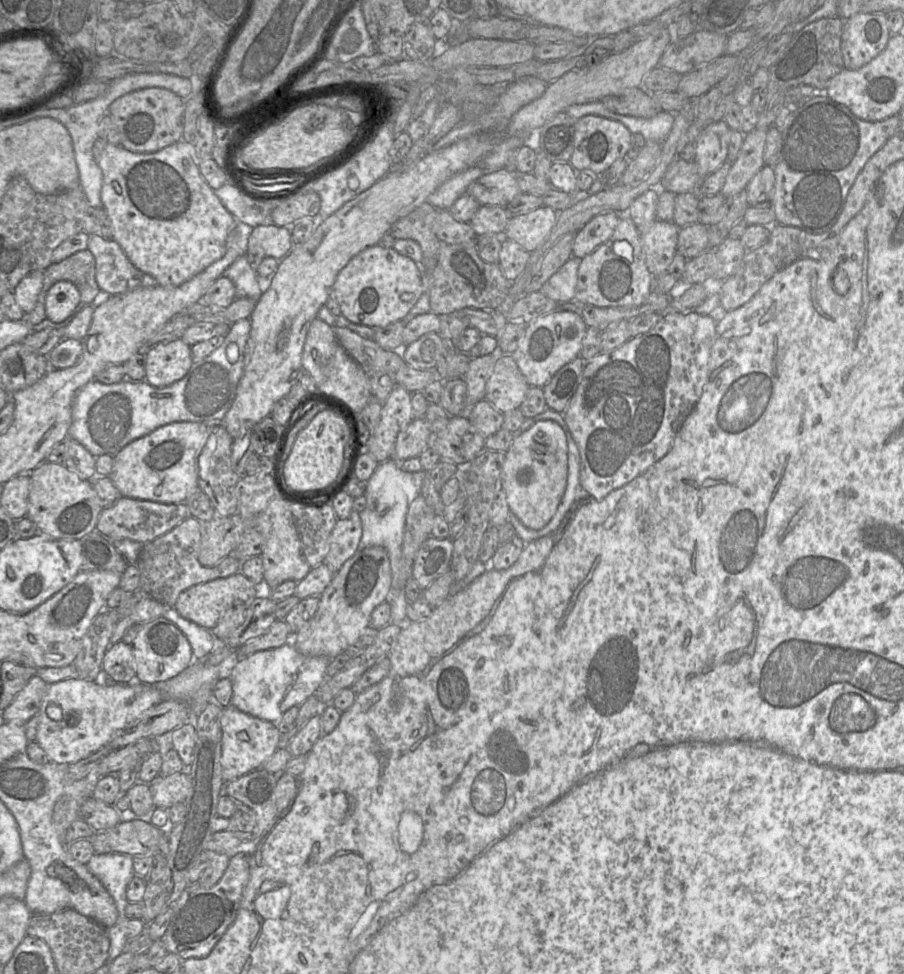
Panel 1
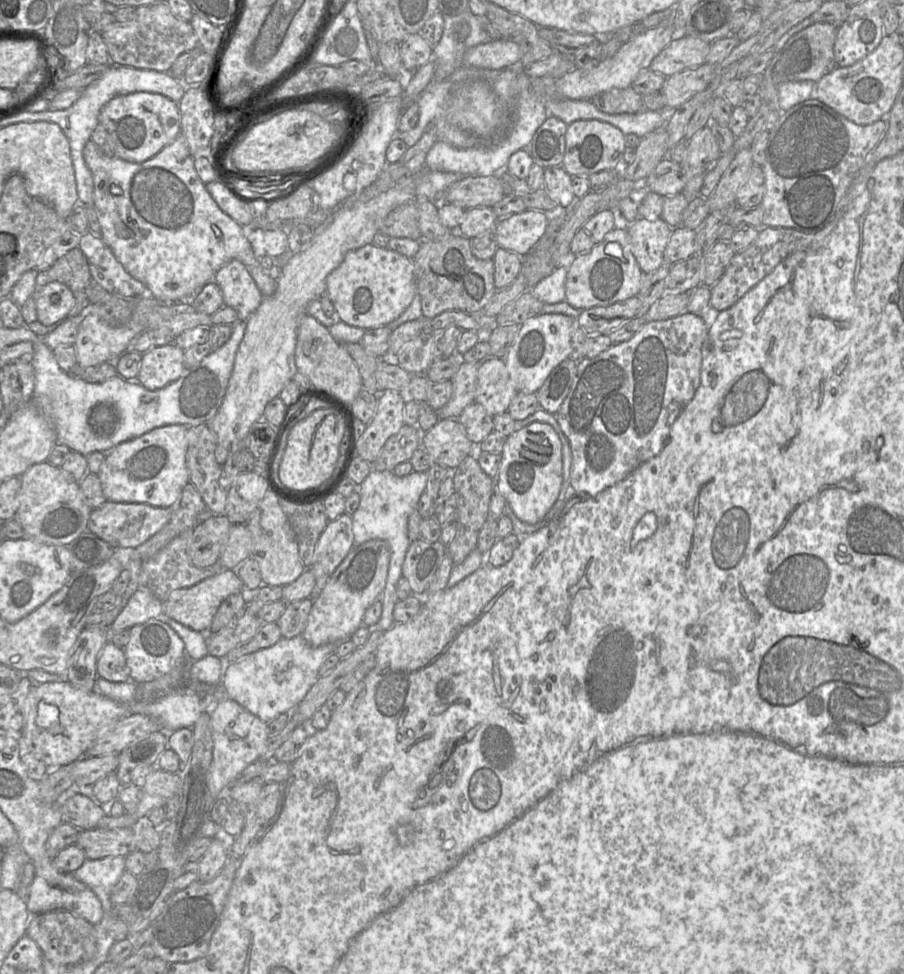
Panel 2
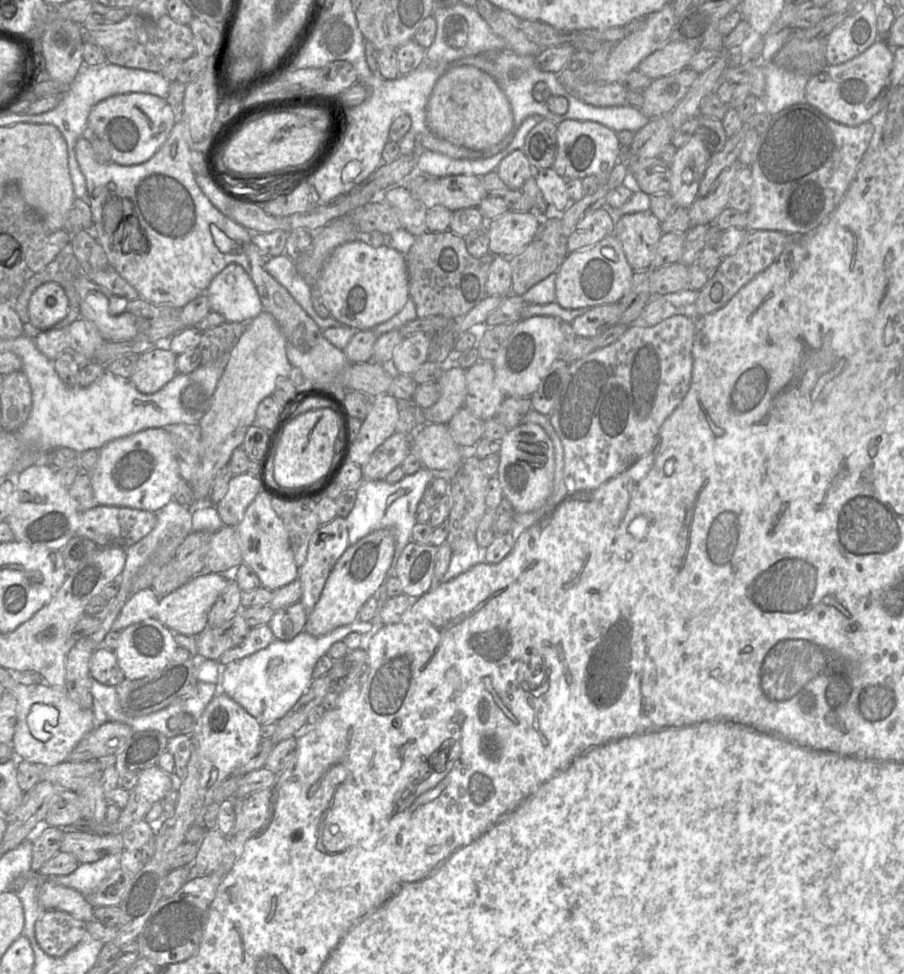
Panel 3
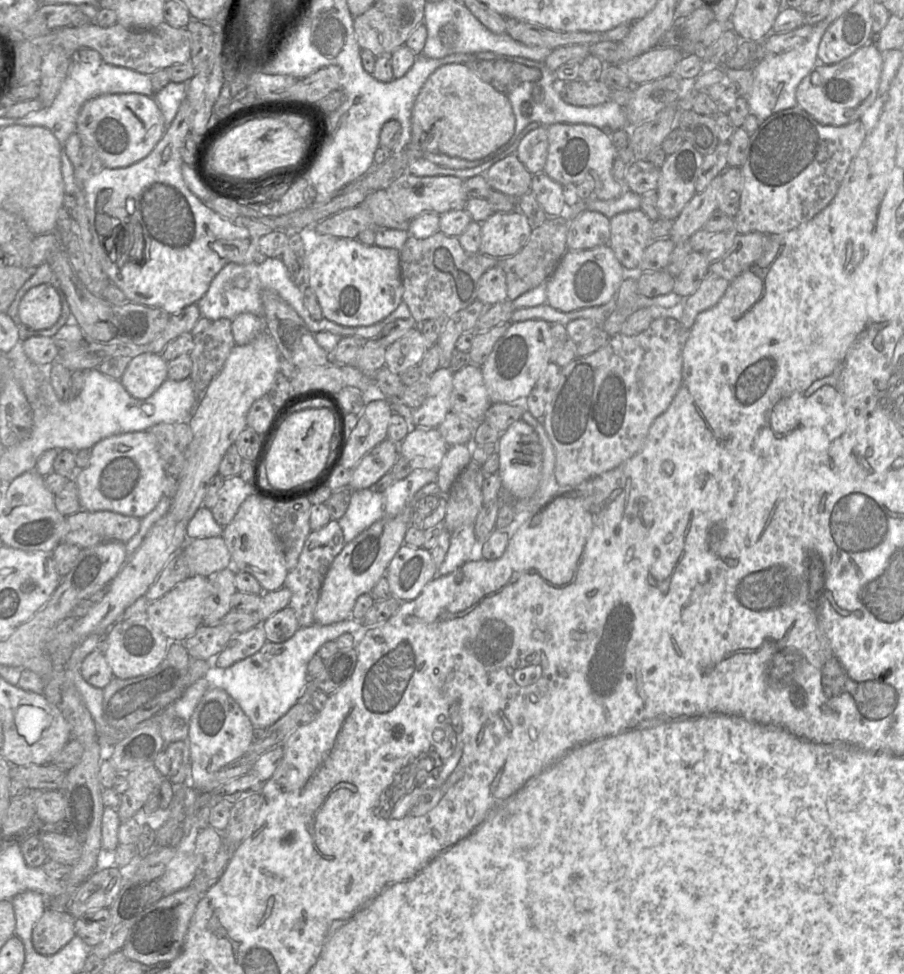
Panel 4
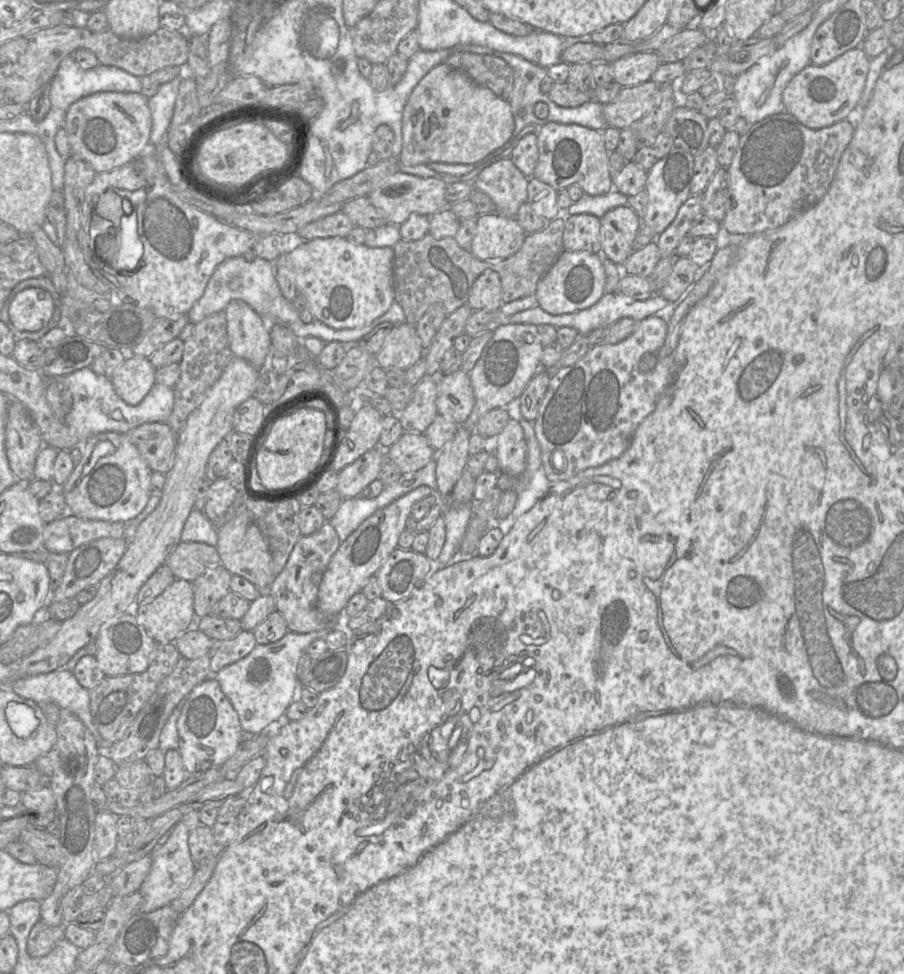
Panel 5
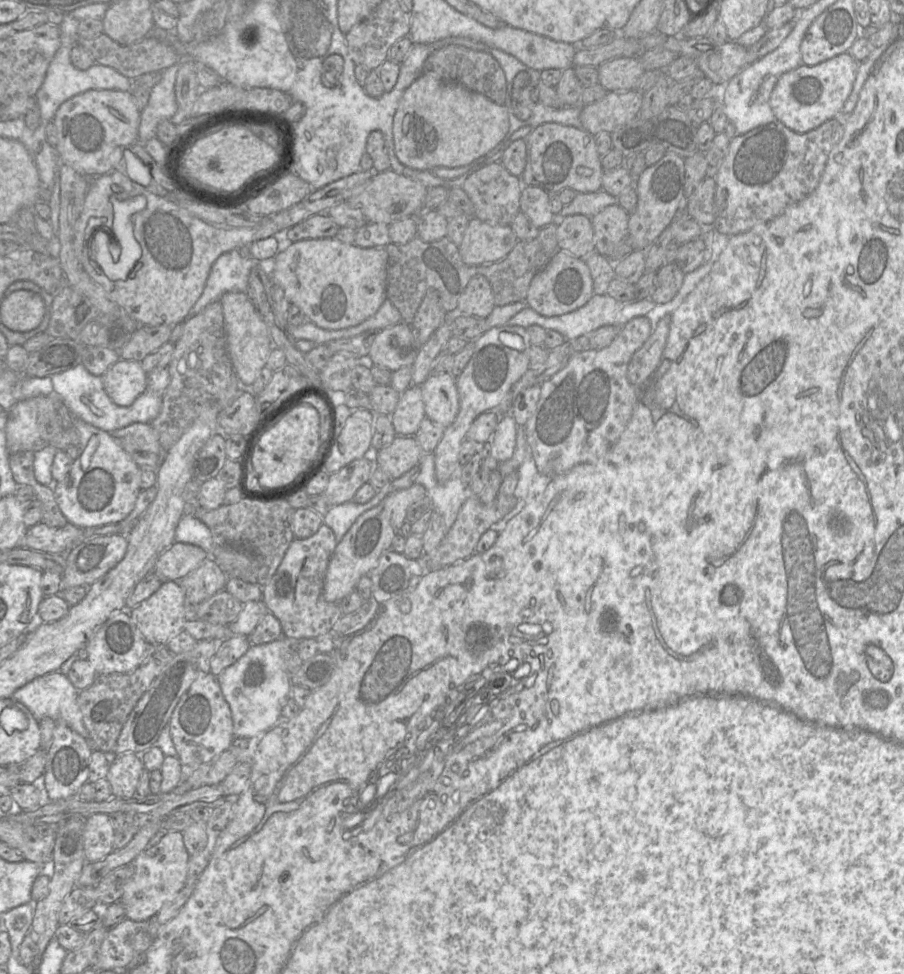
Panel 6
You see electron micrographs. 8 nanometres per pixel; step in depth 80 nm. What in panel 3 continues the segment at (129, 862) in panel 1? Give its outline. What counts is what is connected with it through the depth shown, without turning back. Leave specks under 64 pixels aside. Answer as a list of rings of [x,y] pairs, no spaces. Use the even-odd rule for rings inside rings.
[[[121,854],[108,855],[92,863],[79,864],[78,868],[68,875],[43,878],[87,896],[113,871],[121,868],[120,857]]]

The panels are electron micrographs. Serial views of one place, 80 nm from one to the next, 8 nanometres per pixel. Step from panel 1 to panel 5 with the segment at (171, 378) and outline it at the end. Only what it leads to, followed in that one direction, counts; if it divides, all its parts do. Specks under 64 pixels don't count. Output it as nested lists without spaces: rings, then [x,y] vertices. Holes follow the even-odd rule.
[[[128,356],[110,378],[116,394],[128,405],[138,405],[155,383],[156,368],[149,359]]]

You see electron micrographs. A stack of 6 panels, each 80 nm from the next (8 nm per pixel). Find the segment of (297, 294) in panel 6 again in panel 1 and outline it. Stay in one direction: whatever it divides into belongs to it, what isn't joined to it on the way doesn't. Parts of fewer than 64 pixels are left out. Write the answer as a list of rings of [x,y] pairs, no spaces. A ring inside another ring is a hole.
[[[377,244],[355,255],[339,272],[332,286],[331,297],[338,302],[341,315],[350,322],[372,328],[383,328],[403,320],[415,306],[423,292],[421,266],[393,248],[384,248]]]

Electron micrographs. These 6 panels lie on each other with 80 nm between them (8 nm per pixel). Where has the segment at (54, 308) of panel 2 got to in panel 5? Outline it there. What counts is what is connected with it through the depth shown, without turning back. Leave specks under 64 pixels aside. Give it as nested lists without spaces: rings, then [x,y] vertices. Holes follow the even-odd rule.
[[[27,288],[19,292],[9,306],[9,318],[20,331],[35,332],[44,328],[54,313],[51,294],[42,288]]]

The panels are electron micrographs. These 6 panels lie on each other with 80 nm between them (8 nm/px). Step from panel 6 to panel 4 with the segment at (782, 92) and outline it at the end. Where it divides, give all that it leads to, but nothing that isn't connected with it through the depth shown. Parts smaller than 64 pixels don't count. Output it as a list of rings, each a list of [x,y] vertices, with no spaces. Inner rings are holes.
[[[873,43],[838,63],[818,63],[796,89],[797,106],[821,124],[839,126],[857,121],[879,95],[882,66],[882,52]]]

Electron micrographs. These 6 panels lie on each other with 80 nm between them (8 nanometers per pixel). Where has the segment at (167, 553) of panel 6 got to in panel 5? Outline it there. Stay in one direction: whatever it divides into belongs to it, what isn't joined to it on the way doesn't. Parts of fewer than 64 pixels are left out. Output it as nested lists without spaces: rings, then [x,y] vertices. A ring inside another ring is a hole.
[[[180,542],[165,563],[178,580],[194,581],[210,568],[221,565],[217,548],[201,542]]]

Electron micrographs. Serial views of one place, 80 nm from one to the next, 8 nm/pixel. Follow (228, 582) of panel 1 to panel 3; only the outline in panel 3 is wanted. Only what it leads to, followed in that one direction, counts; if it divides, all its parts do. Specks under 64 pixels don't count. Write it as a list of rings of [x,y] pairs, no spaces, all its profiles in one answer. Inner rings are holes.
[[[203,571],[193,576],[187,583],[160,597],[155,617],[173,633],[198,636],[207,627],[208,614],[229,581],[228,575]]]

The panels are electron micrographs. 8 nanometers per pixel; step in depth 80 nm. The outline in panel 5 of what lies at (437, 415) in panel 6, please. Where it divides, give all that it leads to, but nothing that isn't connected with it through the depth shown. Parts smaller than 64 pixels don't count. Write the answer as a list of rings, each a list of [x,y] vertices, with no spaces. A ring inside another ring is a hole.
[[[461,369],[438,377],[436,407],[439,415],[462,424],[475,404],[469,374]]]

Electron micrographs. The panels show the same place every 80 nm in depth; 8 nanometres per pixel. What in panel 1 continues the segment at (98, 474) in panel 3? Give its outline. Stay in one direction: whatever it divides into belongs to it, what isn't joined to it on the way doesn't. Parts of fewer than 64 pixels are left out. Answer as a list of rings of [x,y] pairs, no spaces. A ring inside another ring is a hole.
[[[174,422],[155,429],[113,455],[110,479],[122,497],[165,504],[184,503],[191,494],[200,489],[198,457],[216,424],[220,423]]]

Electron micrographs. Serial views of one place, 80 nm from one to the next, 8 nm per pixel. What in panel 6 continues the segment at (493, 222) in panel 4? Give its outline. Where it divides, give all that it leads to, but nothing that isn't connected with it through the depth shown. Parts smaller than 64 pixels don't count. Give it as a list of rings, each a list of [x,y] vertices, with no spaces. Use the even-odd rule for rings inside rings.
[[[473,217],[458,250],[468,265],[491,264],[505,258],[517,242],[510,225],[494,226]]]

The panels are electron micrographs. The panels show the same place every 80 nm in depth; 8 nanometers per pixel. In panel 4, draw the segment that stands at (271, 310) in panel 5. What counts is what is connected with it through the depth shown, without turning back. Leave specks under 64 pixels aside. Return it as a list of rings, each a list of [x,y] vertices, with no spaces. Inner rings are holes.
[[[267,258],[263,263],[251,263],[240,265],[236,263],[226,264],[213,278],[209,289],[204,296],[197,302],[202,317],[211,321],[221,318],[233,320],[241,313],[252,313],[263,318],[262,291],[273,290],[279,294],[304,320],[308,329],[312,333],[328,331],[342,337],[357,336],[364,339],[373,339],[388,323],[398,319],[412,319],[411,312],[405,302],[394,310],[382,321],[370,326],[342,326],[331,320],[323,318],[314,320],[303,303],[303,295],[298,286],[291,280],[288,270],[281,258]]]

